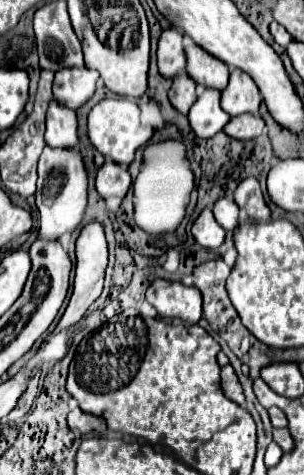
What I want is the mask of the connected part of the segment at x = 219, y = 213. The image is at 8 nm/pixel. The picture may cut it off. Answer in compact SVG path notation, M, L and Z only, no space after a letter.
M220 198L216 204L214 204L214 218L216 222L226 230L226 232L236 232L238 226L240 226L240 210L238 206L228 200L228 198Z

